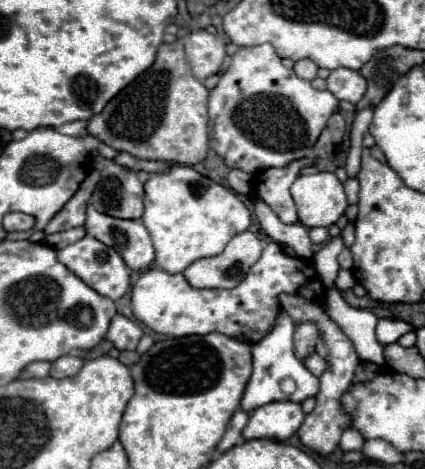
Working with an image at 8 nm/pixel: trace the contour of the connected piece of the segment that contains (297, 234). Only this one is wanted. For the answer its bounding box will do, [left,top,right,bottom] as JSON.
[255,197,315,259]

